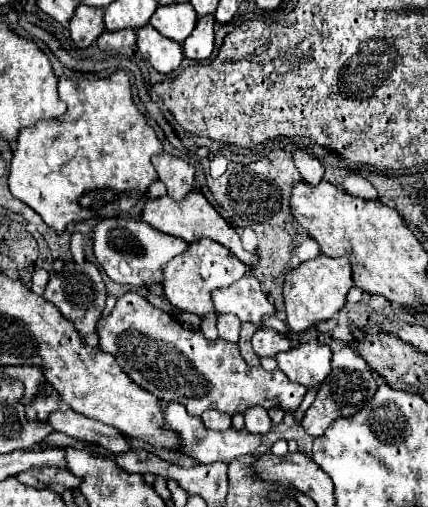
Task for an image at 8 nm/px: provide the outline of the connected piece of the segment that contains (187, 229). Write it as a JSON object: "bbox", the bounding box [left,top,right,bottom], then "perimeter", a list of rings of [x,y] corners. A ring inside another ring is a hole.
{"bbox":[142,191,260,267],"perimeter":[[[192,191],[182,201],[174,201],[168,195],[164,195],[160,199],[154,199],[154,201],[148,201],[144,205],[144,211],[142,211],[142,221],[146,221],[148,225],[152,225],[154,229],[158,229],[162,233],[170,233],[170,235],[182,237],[188,243],[196,243],[200,239],[212,239],[212,241],[228,247],[246,267],[256,267],[260,263],[258,255],[254,251],[246,251],[242,247],[238,233],[226,223],[224,217],[220,217],[220,213],[208,203],[208,199],[200,191]]]}

